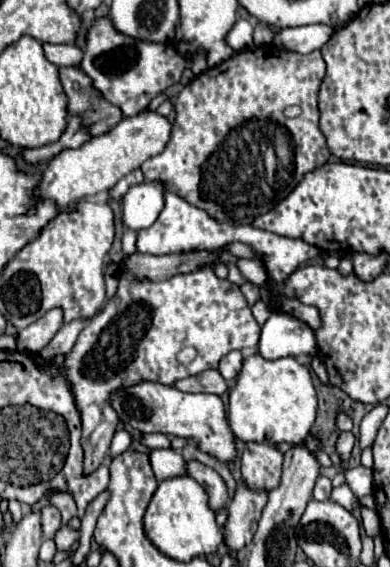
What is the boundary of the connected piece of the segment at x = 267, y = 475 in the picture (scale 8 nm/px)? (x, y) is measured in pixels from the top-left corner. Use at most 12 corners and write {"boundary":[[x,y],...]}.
{"boundary":[[249,442],[241,480],[251,490],[273,490],[283,454],[267,442]]}

